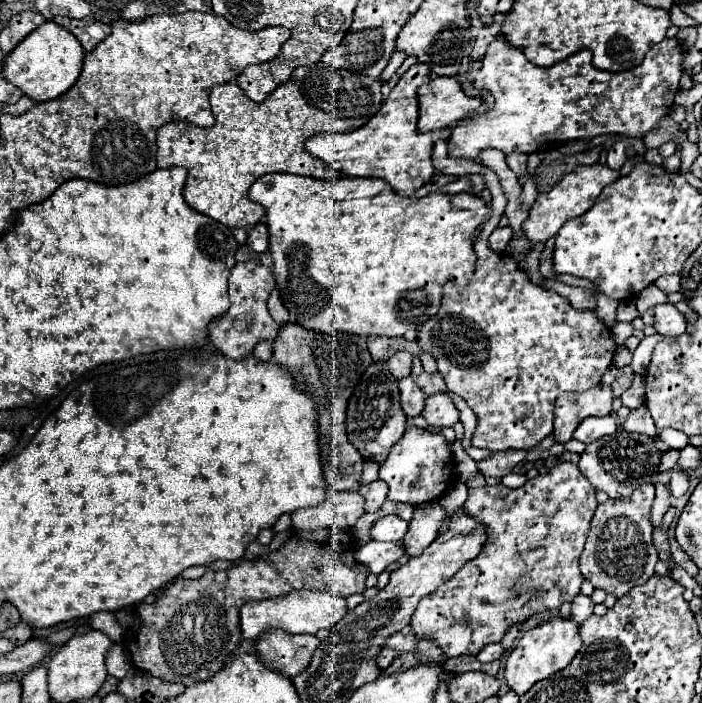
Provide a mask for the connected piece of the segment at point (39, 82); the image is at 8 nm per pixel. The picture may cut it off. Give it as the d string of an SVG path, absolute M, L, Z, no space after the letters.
M46 21L44 25L40 25L40 29L34 29L32 35L20 41L20 45L16 45L16 49L10 55L6 55L2 75L32 101L40 103L60 97L76 83L82 71L82 59L84 49L78 43L78 39L54 21Z

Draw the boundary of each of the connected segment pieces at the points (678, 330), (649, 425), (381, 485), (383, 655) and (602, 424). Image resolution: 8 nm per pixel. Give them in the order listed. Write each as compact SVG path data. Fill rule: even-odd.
M662 303L654 307L654 327L664 337L682 335L686 329L684 315L672 303Z
M646 405L632 409L620 427L624 431L636 431L636 433L646 433L646 435L654 433L654 423L652 423L652 417L650 417Z
M372 481L368 485L360 485L358 493L366 499L366 511L368 513L376 513L382 503L386 501L386 493L388 493L388 485L384 481Z
M382 649L382 651L376 655L376 663L378 663L378 667L384 671L396 657L398 657L398 653L396 653L394 649Z
M606 415L606 417L588 417L574 431L574 439L582 441L582 443L592 443L592 441L596 441L600 437L612 435L616 429L618 429L618 421L612 415Z

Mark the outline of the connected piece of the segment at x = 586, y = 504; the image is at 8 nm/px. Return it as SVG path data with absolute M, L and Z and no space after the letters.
M568 461L556 463L548 473L526 481L518 489L504 485L470 489L464 509L468 515L488 527L488 541L484 543L480 555L468 561L468 565L464 565L452 577L452 581L446 581L436 593L420 601L410 623L412 631L416 635L434 639L446 657L472 655L484 645L500 641L512 623L524 621L544 609L558 609L562 601L572 601L580 591L580 583L584 581L578 569L578 557L584 549L586 533L596 507L594 487L580 473L580 469Z

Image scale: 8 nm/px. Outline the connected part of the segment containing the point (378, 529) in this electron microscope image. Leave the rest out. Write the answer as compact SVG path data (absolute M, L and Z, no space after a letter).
M386 515L370 527L370 535L376 541L400 541L406 535L408 523L398 515Z

